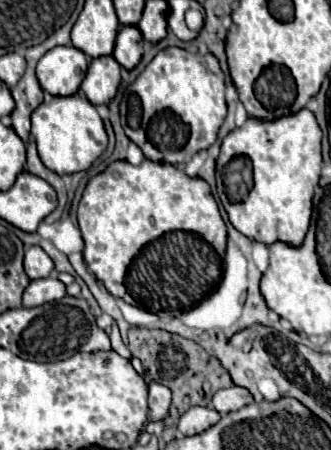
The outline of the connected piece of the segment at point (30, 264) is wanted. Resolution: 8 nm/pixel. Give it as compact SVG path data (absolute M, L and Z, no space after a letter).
M31 246L25 252L25 274L31 280L47 278L53 274L53 260L39 246Z

